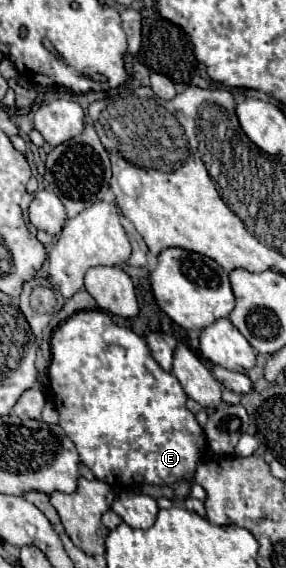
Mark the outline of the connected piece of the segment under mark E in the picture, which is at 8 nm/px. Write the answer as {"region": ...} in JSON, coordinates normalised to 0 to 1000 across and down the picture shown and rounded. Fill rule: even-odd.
{"region":[[[276,548],[192,579],[178,625],[171,667],[192,692],[206,748],[262,780],[283,812],[346,847],[402,861],[437,861],[479,843],[535,854],[605,854],[675,840],[717,790],[717,762],[682,731],[647,717],[654,695],[626,667],[542,639],[500,593],[444,576],[402,572],[374,548]]]}

